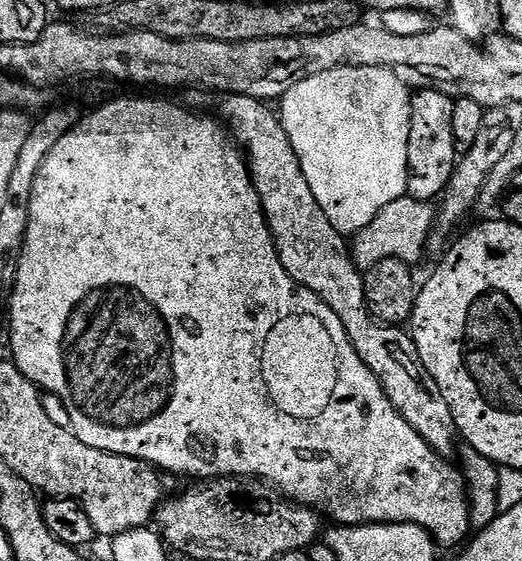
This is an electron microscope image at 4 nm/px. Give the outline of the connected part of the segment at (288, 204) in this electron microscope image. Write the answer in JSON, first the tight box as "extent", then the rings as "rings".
{"extent":[217,93,456,458],"rings":[[[224,93],[217,99],[217,116],[228,126],[250,166],[250,178],[262,200],[262,212],[266,214],[284,271],[288,271],[297,285],[316,294],[337,315],[352,347],[378,376],[382,390],[398,408],[398,413],[439,457],[449,458],[454,449],[454,437],[456,441],[452,411],[444,395],[440,395],[436,379],[426,373],[409,332],[402,327],[383,325],[370,314],[366,305],[366,283],[354,264],[351,246],[347,238],[332,227],[320,203],[316,203],[316,195],[312,195],[312,187],[308,187],[308,179],[304,179],[300,159],[284,131],[281,116],[275,110],[273,113],[267,102],[248,95]]]}

